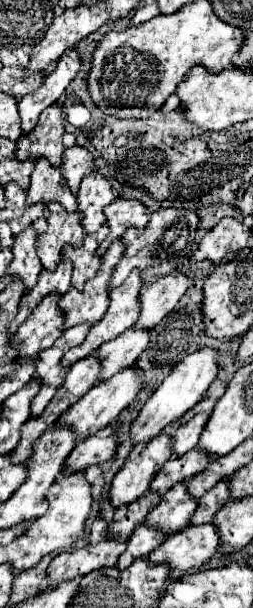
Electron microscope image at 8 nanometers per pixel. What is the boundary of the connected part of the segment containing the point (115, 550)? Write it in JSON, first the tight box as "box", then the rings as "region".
{"box":[47,541,125,589],"region":[[[101,541],[95,545],[87,545],[83,549],[57,555],[47,567],[49,589],[55,589],[61,581],[71,581],[75,577],[83,577],[101,567],[113,567],[119,555],[125,551],[125,543],[119,541]]]}

